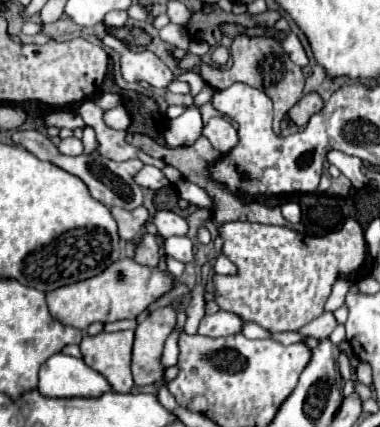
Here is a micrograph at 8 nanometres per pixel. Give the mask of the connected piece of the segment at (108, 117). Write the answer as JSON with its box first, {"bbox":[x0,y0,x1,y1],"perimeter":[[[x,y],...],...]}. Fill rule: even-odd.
{"bbox":[105,106,131,130],"perimeter":[[[117,106],[117,108],[105,112],[105,122],[107,122],[107,126],[111,126],[115,130],[127,130],[131,120],[129,120],[127,110],[123,106]]]}

